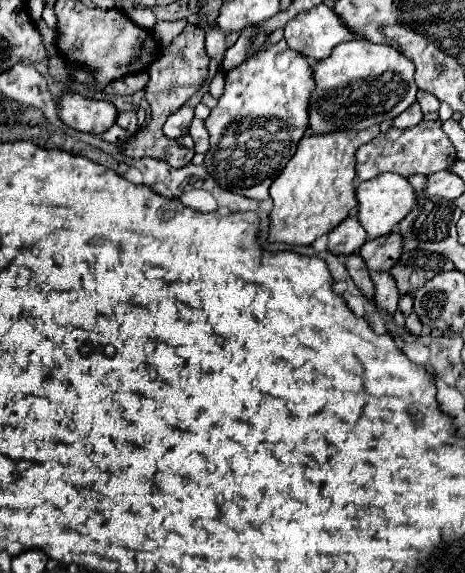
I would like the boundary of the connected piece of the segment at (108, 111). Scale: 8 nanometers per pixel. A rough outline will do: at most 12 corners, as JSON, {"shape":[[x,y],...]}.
{"shape":[[71,90],[57,114],[69,128],[103,134],[117,120],[111,102]]}

